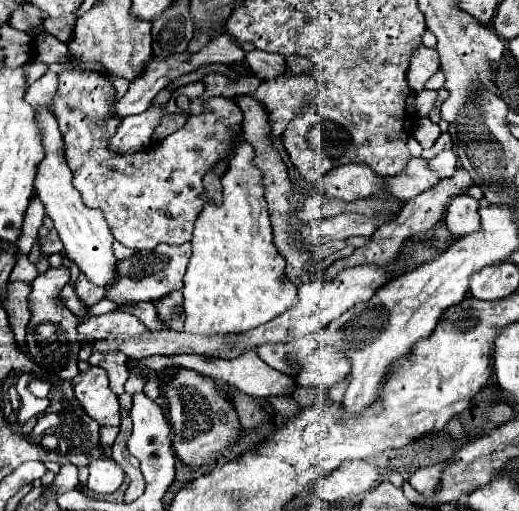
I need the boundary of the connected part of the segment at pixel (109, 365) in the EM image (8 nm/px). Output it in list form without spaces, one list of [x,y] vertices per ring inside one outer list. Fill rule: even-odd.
[[[98,351],[92,353],[90,357],[90,365],[96,365],[96,367],[102,367],[106,369],[108,377],[112,379],[112,393],[116,395],[122,395],[124,393],[124,383],[126,383],[126,377],[128,377],[128,371],[126,371],[126,355],[116,351],[116,353],[98,353]]]

